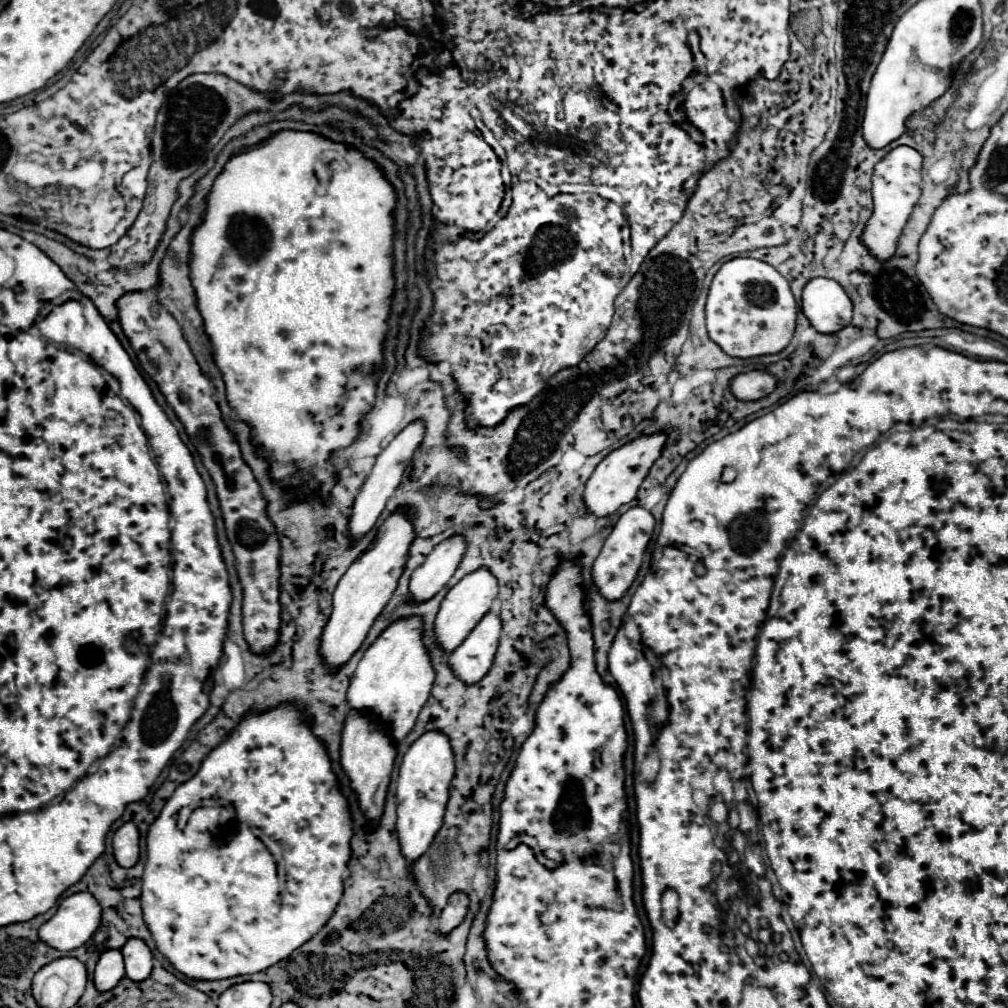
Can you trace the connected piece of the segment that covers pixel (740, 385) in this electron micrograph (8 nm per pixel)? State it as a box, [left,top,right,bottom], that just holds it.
[731,369,779,401]

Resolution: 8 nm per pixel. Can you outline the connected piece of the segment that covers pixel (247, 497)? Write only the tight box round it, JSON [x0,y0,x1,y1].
[115,291,281,653]

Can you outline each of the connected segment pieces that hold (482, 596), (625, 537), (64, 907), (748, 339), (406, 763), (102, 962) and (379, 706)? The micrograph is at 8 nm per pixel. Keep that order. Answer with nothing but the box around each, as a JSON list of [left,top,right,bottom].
[[435,567,499,653],[593,507,656,601],[39,893,101,951],[707,257,797,357],[397,731,455,863],[95,949,125,991],[347,615,435,741]]

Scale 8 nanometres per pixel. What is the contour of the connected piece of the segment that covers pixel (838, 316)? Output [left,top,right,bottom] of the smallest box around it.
[801,277,853,333]

